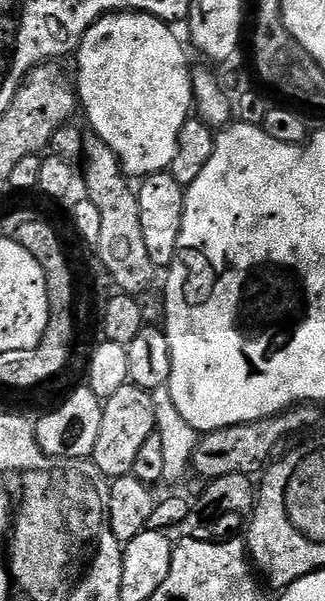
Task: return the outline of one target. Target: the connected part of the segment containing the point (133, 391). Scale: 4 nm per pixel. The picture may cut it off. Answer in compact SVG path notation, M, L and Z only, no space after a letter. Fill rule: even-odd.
M127 383L111 397L105 398L100 419L100 435L96 435L96 447L92 454L94 466L107 479L129 477L136 455L143 449L148 437L156 432L156 407L151 390Z

